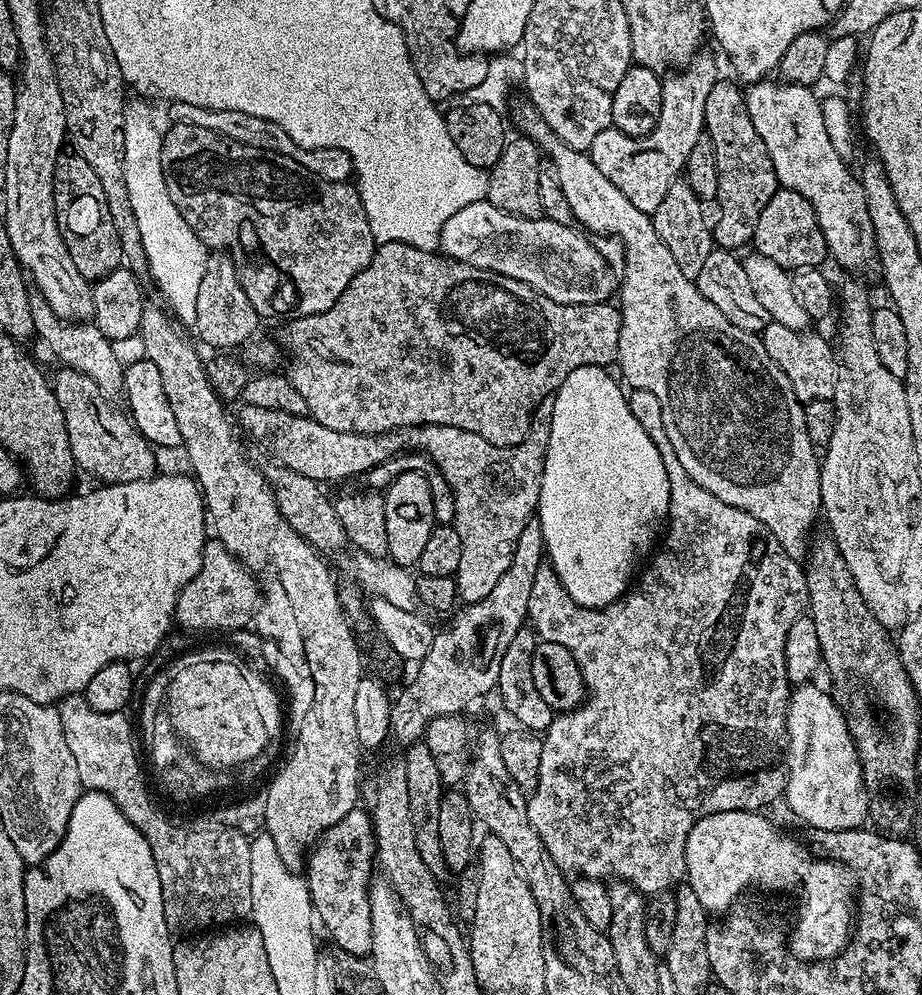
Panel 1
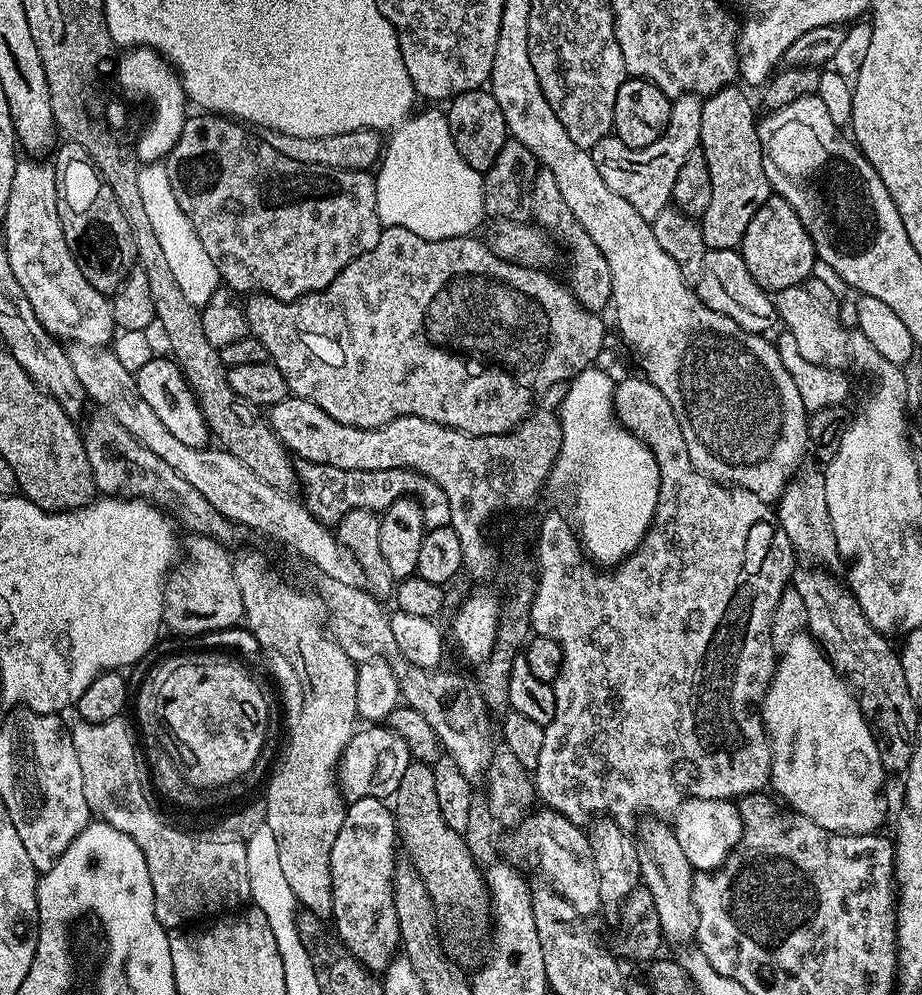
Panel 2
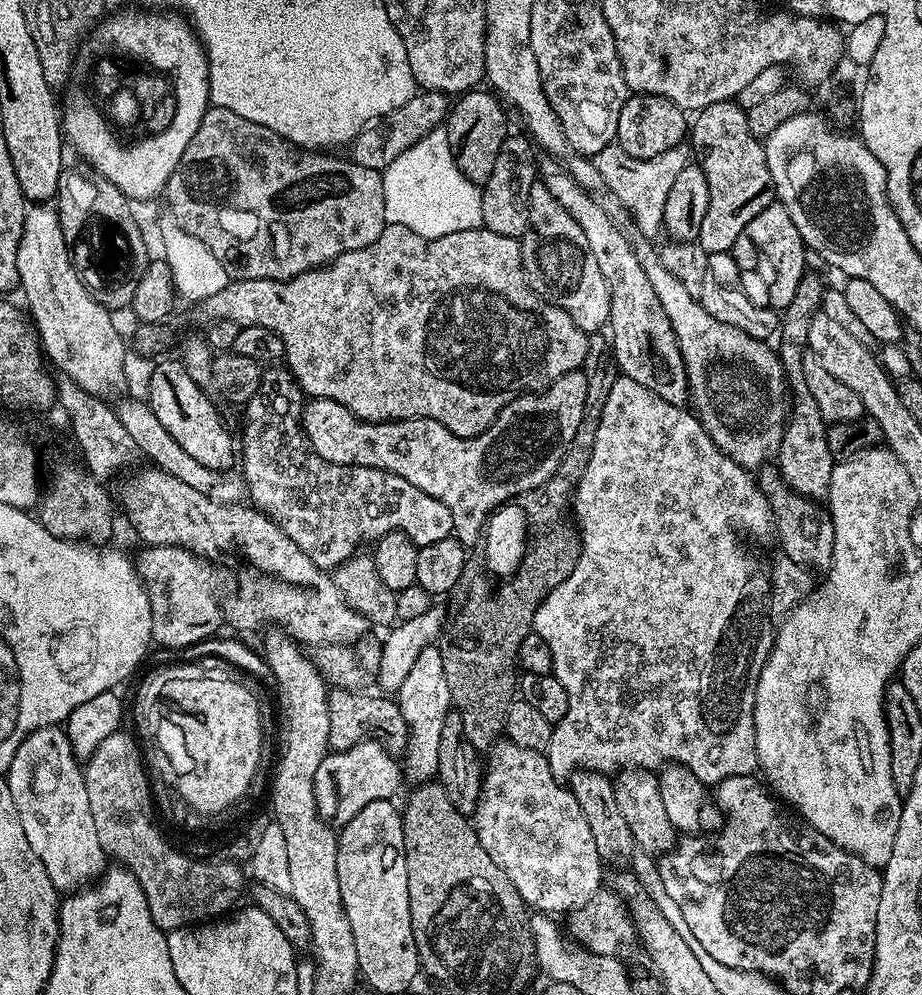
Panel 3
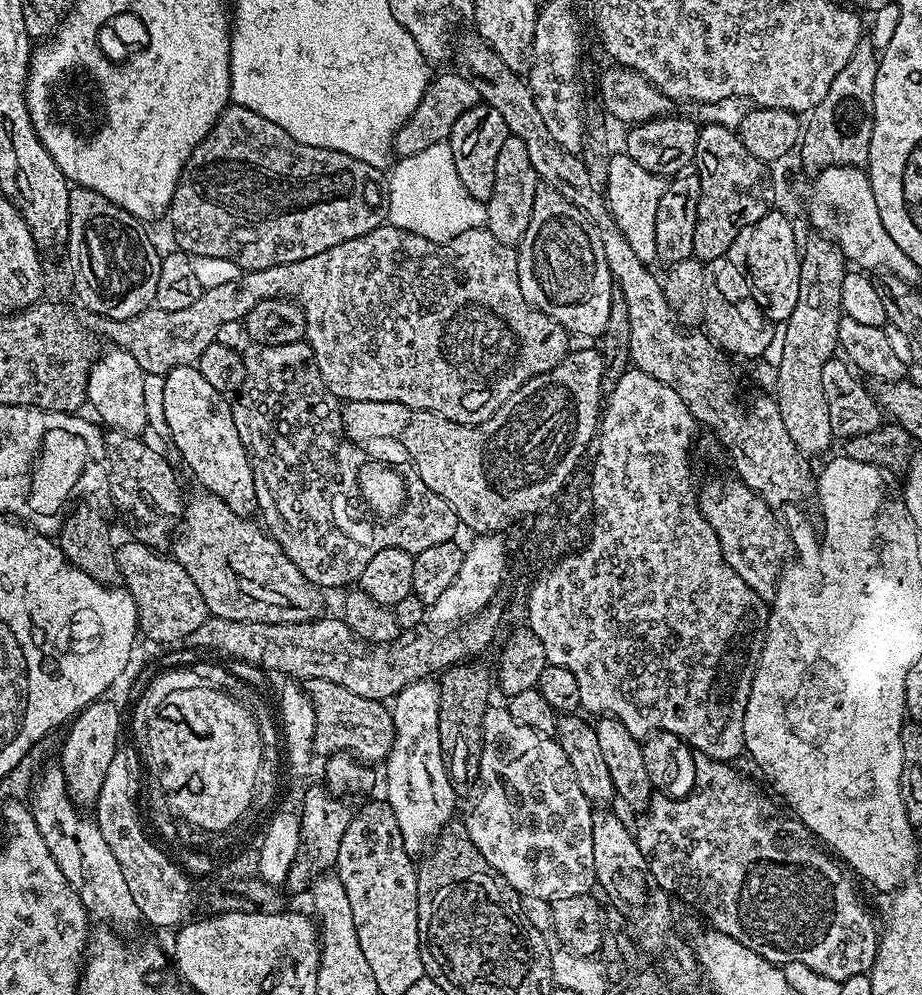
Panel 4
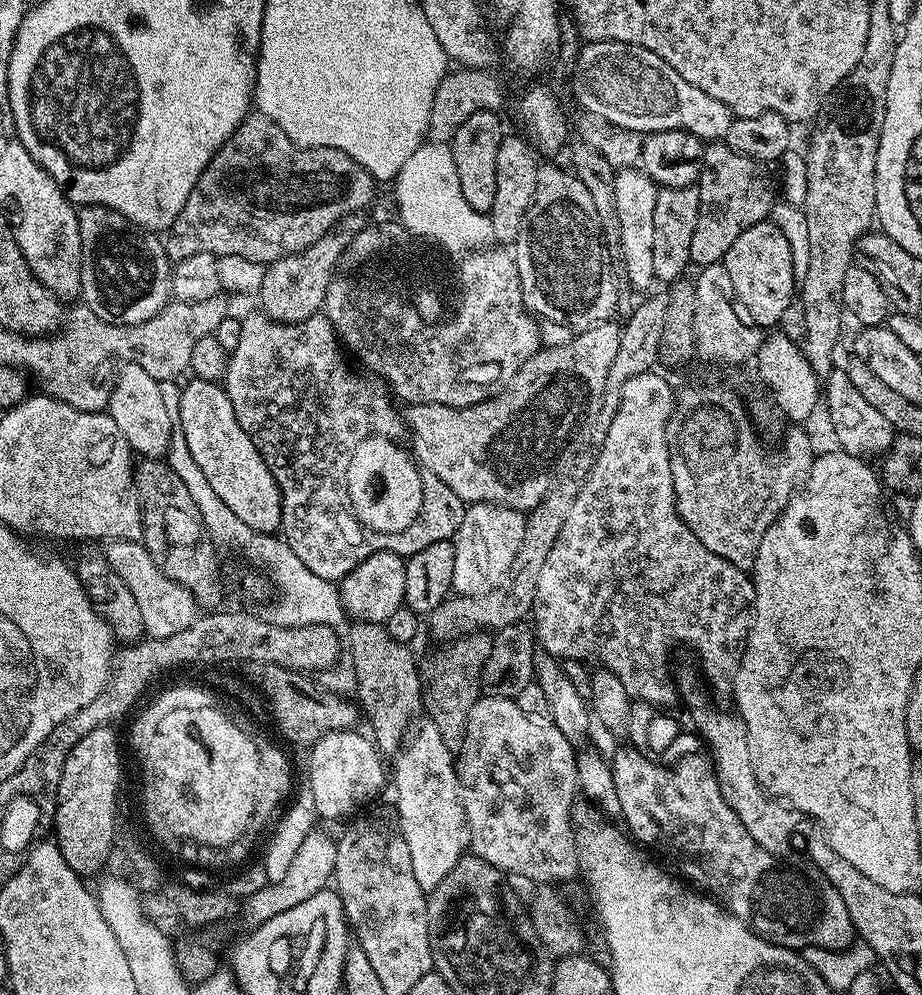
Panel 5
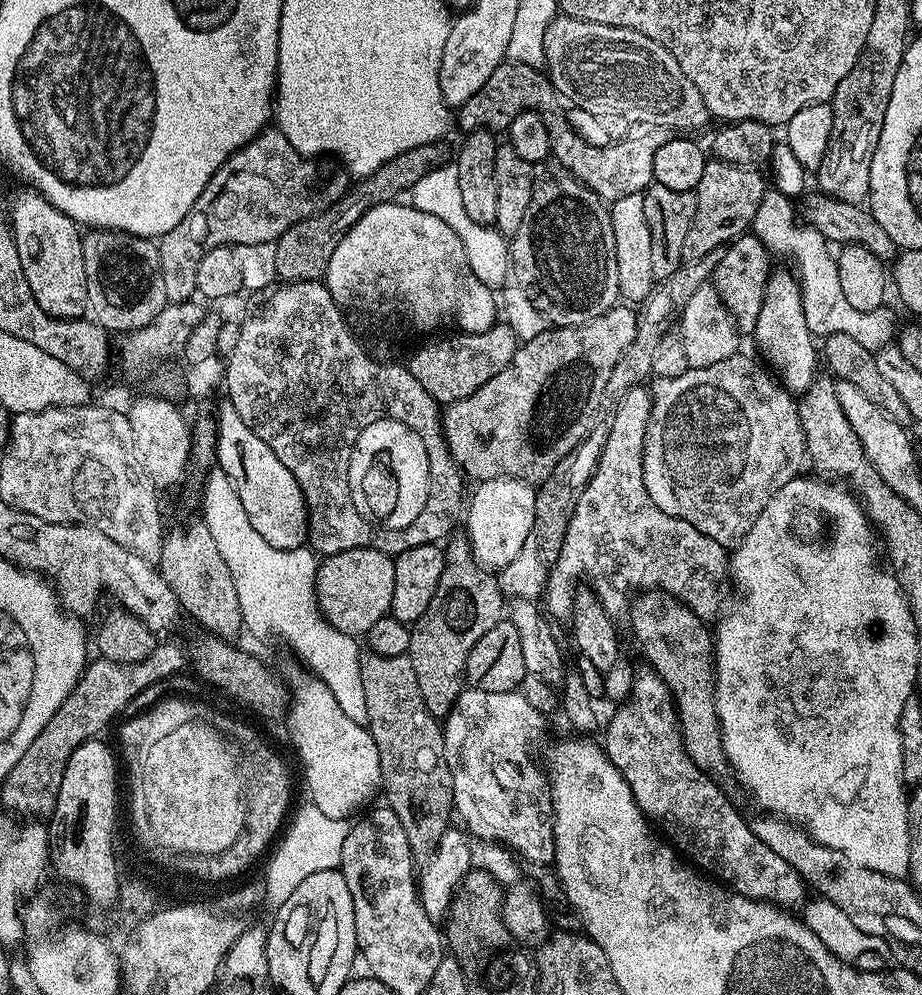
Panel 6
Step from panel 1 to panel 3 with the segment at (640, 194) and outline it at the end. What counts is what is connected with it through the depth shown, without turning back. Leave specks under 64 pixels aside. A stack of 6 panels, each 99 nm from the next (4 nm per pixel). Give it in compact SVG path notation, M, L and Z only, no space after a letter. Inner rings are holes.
M613 142L607 144L594 157L598 174L602 174L605 189L632 215L636 228L644 236L661 235L664 227L664 211L666 197L670 195L670 186L674 186L674 178L682 174L682 170L690 162L690 152L681 146L666 150L666 154L658 154L658 158L630 158L626 150Z

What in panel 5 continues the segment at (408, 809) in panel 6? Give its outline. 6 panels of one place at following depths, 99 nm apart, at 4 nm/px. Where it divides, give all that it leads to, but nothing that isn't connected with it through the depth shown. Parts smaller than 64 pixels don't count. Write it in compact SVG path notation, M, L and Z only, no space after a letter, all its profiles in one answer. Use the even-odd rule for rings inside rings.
M356 622L346 636L346 656L352 659L350 669L355 676L354 696L359 707L372 723L371 739L381 753L395 753L399 749L414 717L422 708L420 673L412 648L390 638L384 624Z

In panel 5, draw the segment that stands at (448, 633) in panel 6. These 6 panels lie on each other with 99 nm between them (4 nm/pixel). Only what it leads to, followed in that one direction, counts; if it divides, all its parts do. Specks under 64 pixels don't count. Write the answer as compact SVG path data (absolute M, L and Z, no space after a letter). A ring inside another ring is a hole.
M470 631L451 642L438 647L437 652L429 654L418 664L420 673L420 691L422 708L427 719L438 726L438 734L442 734L442 742L450 749L459 749L464 737L464 723L474 706L474 702L482 695L480 675L486 658L490 658L492 636L487 631Z

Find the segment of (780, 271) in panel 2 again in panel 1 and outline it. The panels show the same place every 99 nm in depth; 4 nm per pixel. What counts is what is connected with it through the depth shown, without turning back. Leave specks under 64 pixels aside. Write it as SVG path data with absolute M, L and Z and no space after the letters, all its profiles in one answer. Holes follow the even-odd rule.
M777 187L774 198L766 202L766 210L762 210L758 226L752 235L752 244L757 253L787 270L816 270L821 267L823 260L829 259L826 238L812 208L806 198L802 198L802 194L789 188Z

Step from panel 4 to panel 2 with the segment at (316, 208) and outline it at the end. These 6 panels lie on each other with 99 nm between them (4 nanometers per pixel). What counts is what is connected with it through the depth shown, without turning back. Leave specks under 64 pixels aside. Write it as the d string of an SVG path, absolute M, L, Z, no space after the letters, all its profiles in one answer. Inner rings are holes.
M219 114L196 115L200 116L189 120L187 117L181 123L180 137L167 153L170 190L174 190L182 214L190 218L202 246L206 246L206 254L210 254L221 281L233 293L296 300L330 286L354 258L378 246L382 225L376 209L376 181L371 171L315 168L312 164L294 162L243 123Z

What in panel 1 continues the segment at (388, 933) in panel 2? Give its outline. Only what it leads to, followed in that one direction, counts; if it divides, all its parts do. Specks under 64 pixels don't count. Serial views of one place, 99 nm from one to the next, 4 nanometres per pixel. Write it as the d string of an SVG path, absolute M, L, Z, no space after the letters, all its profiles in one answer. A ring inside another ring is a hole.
M358 806L334 826L327 828L306 857L306 883L313 913L332 935L335 946L352 956L367 957L372 951L372 923L368 890L374 883L372 864L377 863L376 833L372 818Z

